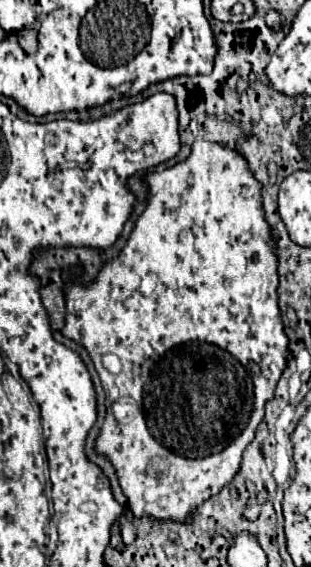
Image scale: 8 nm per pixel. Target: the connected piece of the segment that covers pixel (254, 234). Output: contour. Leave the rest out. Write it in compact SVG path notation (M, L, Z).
M198 136L192 144L192 154L184 162L176 164L170 170L148 174L146 184L150 190L148 206L146 206L144 214L138 218L136 228L132 230L120 256L106 262L98 274L98 280L88 288L66 280L66 326L64 326L62 334L66 338L76 340L78 344L82 344L88 350L88 354L96 366L96 372L100 376L108 374L108 370L102 366L102 356L108 352L116 354L122 360L122 368L124 368L124 374L116 378L116 386L122 390L126 384L120 384L120 382L130 380L132 382L132 396L136 400L140 398L140 402L138 402L140 416L134 418L130 424L118 424L114 414L108 410L104 426L102 426L100 436L96 440L98 454L108 456L108 460L116 468L122 492L128 498L128 506L130 506L132 514L136 518L154 516L158 520L184 520L190 516L190 512L196 506L200 506L210 496L218 494L220 488L224 488L238 472L242 452L254 440L254 432L264 418L264 404L274 396L274 388L278 384L278 378L286 368L288 338L282 328L282 318L280 318L278 298L276 298L278 258L274 258L274 242L270 242L270 226L266 226L266 220L262 214L260 186L258 186L258 180L252 178L252 174L246 166L246 160L240 154L234 154L234 150L230 150L230 148L218 146L216 142L206 142L202 136Z

